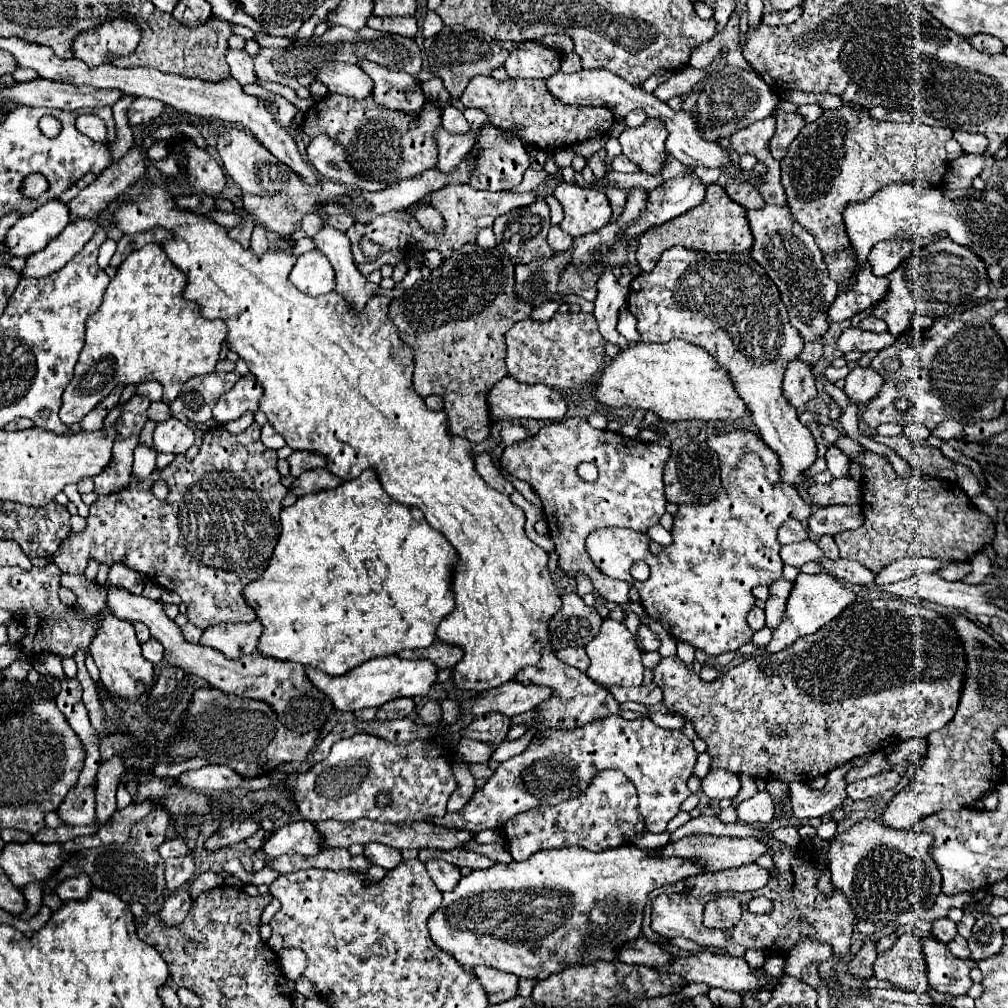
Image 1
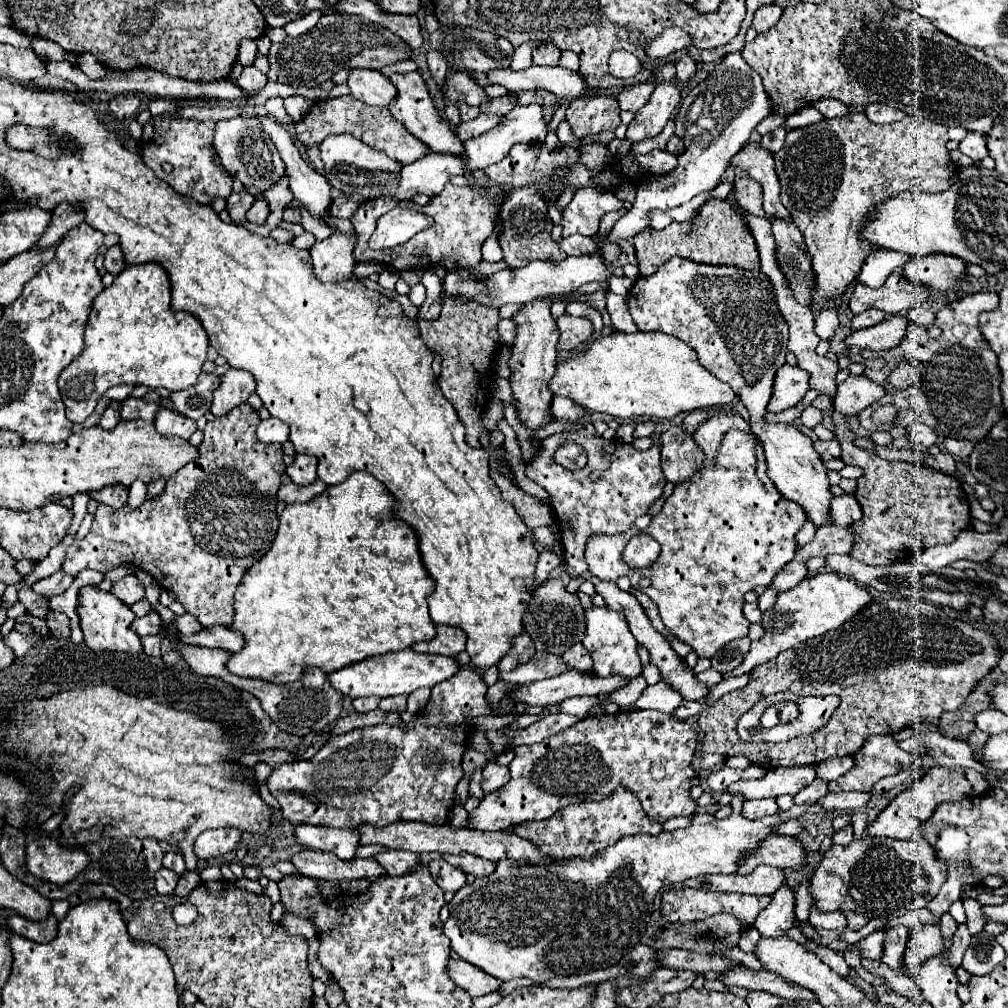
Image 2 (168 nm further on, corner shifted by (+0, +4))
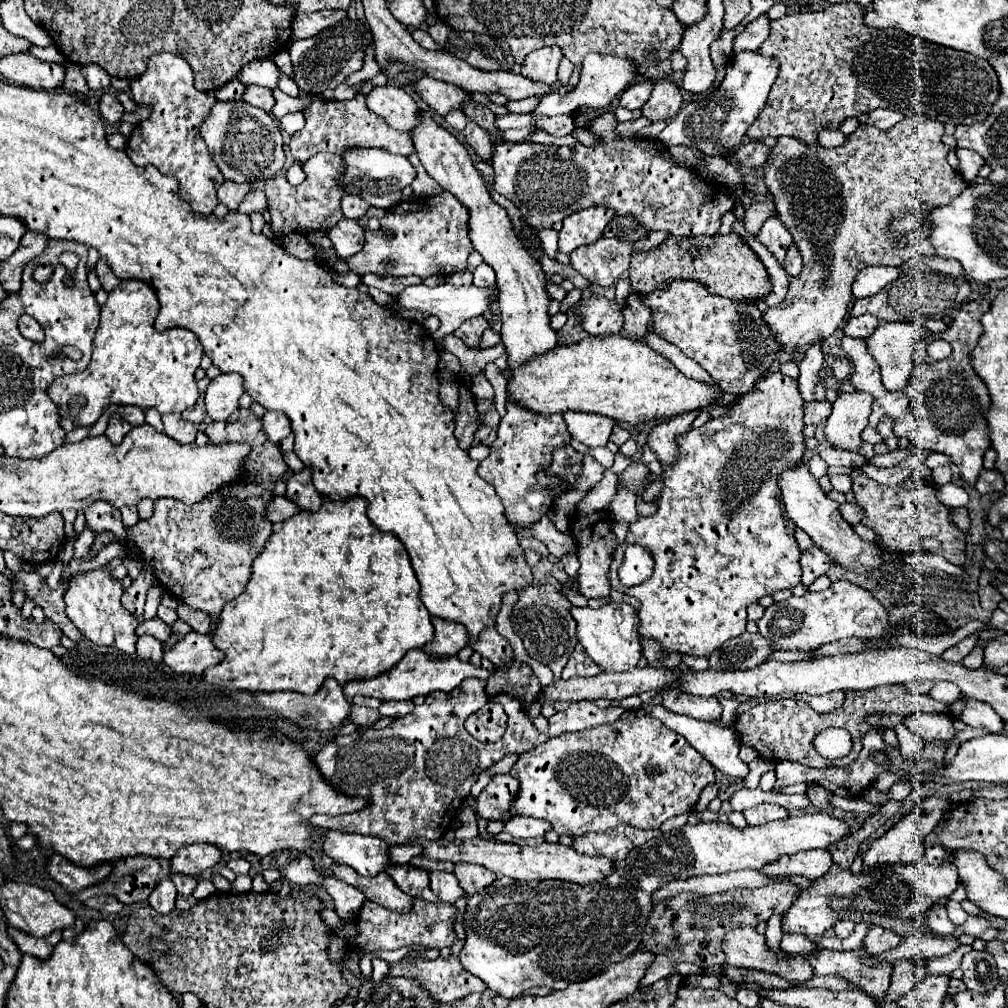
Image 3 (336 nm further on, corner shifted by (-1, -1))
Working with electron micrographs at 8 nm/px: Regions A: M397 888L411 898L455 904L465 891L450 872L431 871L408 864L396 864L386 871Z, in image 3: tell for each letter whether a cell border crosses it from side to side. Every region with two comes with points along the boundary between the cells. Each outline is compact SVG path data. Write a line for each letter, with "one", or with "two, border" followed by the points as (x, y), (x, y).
A: two, border (429, 872), (429, 887), (438, 900)

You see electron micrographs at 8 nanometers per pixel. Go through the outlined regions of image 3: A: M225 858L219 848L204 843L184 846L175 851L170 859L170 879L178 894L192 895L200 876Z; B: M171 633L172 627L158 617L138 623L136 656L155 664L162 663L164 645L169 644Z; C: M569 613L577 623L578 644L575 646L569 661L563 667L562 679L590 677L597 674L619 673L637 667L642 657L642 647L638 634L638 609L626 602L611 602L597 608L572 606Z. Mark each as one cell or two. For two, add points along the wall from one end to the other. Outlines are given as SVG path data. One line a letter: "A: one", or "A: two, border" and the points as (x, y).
A: two, border (170, 875), (185, 874), (194, 876), (197, 879)
B: two, border (138, 637), (144, 634), (153, 635), (164, 644)
C: two, border (578, 643), (581, 644), (584, 651), (603, 671)

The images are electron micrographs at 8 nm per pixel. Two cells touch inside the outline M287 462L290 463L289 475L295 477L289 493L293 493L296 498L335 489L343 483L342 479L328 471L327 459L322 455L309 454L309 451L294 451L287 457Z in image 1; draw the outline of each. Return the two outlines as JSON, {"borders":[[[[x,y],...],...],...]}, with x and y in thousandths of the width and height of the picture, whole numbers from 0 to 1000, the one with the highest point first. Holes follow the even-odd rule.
{"borders":[[[[292,447],[285,453],[285,458],[288,459],[287,471],[293,474],[307,466],[324,464],[324,455],[321,452],[307,450],[307,447]]],[[[324,464],[307,466],[293,474],[287,489],[294,494],[301,494],[306,490],[316,490],[317,487],[332,485],[340,479],[339,475],[333,474]]]]}

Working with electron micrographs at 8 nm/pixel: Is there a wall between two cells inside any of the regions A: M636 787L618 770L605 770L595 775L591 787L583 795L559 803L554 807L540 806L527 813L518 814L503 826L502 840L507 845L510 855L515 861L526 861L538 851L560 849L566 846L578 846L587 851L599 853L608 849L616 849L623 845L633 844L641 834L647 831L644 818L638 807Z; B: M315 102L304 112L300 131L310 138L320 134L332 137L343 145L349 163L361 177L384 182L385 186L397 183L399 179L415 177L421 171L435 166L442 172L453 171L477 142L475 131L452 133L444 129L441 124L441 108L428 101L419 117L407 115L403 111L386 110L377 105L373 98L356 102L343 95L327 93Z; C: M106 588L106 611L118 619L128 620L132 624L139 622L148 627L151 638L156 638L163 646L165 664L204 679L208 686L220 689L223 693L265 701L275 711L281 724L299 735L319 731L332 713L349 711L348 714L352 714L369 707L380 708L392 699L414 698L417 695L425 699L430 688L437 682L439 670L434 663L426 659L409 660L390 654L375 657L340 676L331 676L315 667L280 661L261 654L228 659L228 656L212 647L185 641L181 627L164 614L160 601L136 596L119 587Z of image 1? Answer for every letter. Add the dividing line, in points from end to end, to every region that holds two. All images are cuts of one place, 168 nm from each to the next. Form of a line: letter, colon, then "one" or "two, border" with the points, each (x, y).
A: one
B: two, border (440, 124), (434, 129), (432, 134), (437, 150), (437, 165)
C: two, border (305, 666), (305, 675), (331, 700), (336, 711)

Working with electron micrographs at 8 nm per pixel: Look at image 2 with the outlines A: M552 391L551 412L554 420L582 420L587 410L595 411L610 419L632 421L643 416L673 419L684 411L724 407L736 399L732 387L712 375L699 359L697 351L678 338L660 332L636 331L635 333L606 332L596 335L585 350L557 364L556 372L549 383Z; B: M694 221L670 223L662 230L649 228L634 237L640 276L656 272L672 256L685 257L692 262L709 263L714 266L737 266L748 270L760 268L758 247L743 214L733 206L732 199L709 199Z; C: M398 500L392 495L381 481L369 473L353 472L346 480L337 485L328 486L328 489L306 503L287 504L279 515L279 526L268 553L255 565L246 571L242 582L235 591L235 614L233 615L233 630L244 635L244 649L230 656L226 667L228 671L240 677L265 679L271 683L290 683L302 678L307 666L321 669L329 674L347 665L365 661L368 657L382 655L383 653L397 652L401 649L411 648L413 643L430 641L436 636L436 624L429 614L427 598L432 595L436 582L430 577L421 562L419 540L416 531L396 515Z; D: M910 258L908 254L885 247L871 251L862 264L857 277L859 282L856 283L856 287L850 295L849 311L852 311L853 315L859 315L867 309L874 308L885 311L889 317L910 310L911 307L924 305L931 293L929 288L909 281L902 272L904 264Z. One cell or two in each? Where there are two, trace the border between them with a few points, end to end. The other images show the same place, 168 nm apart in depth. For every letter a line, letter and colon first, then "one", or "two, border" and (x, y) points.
A: two, border (553, 395), (560, 394), (569, 398), (586, 410)
B: one
C: one
D: two, border (901, 271), (898, 269), (892, 272), (882, 284), (876, 287), (859, 282)

